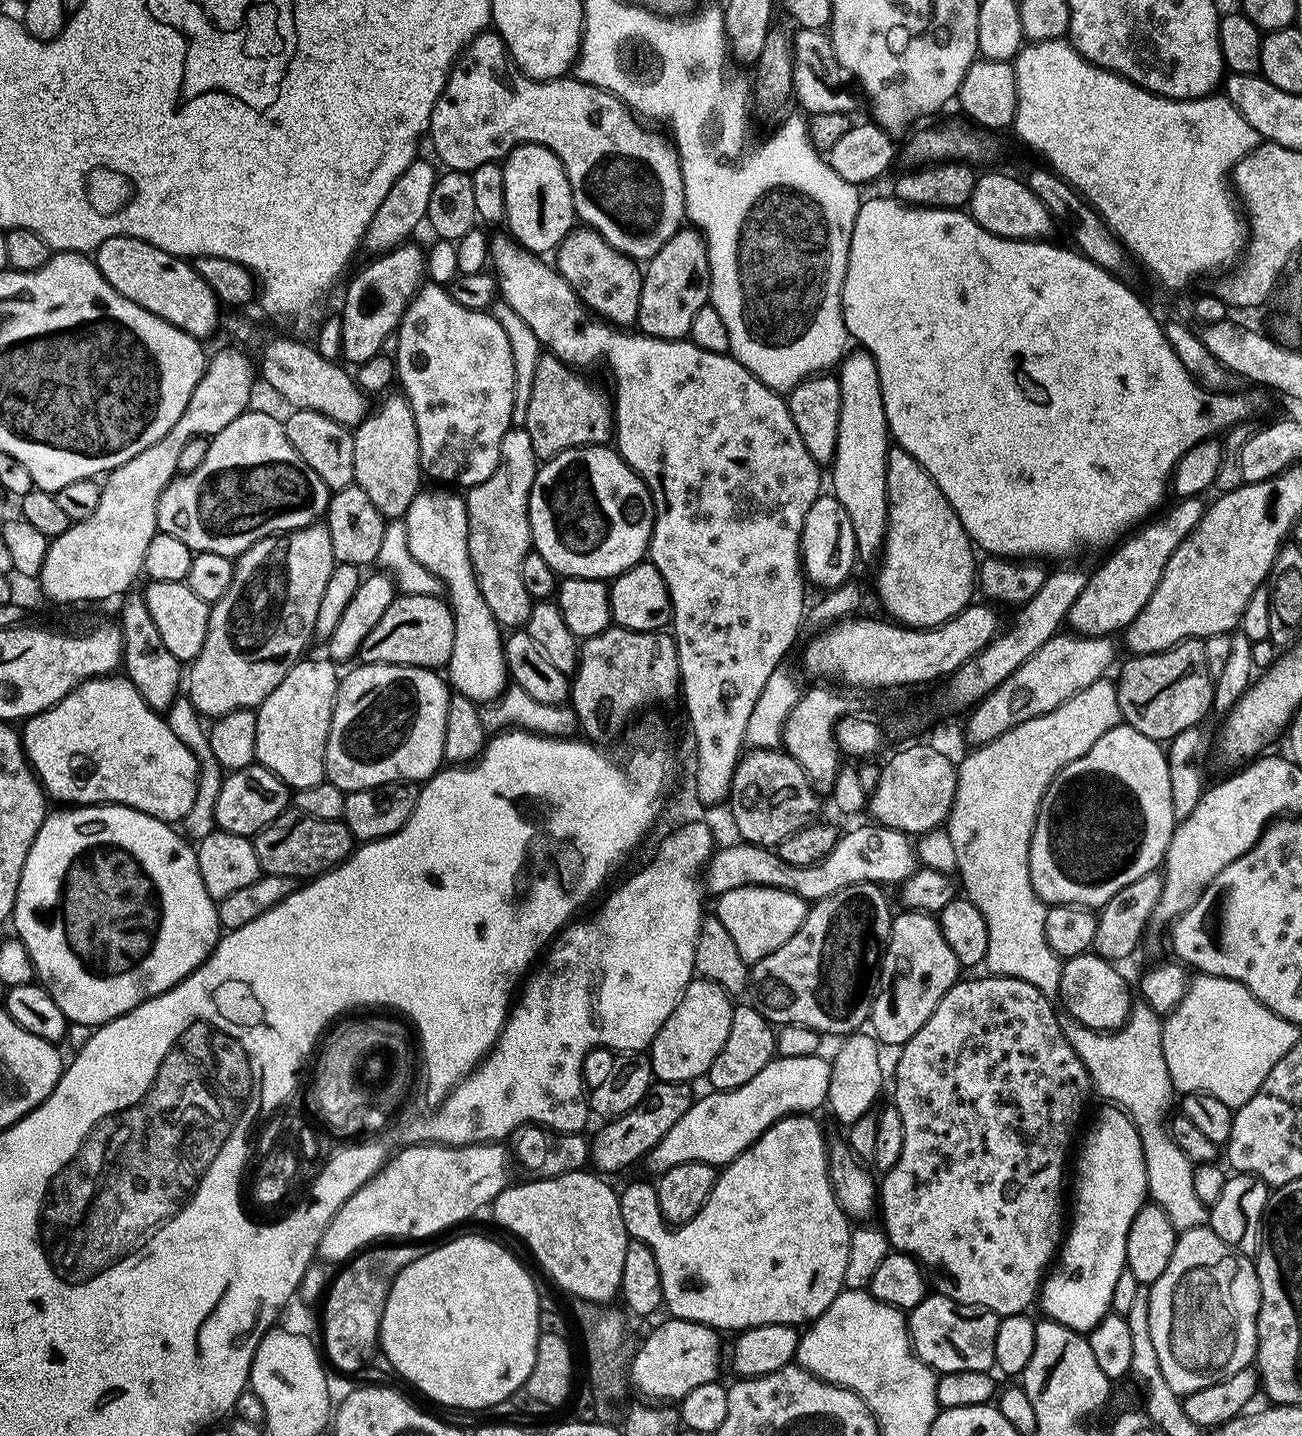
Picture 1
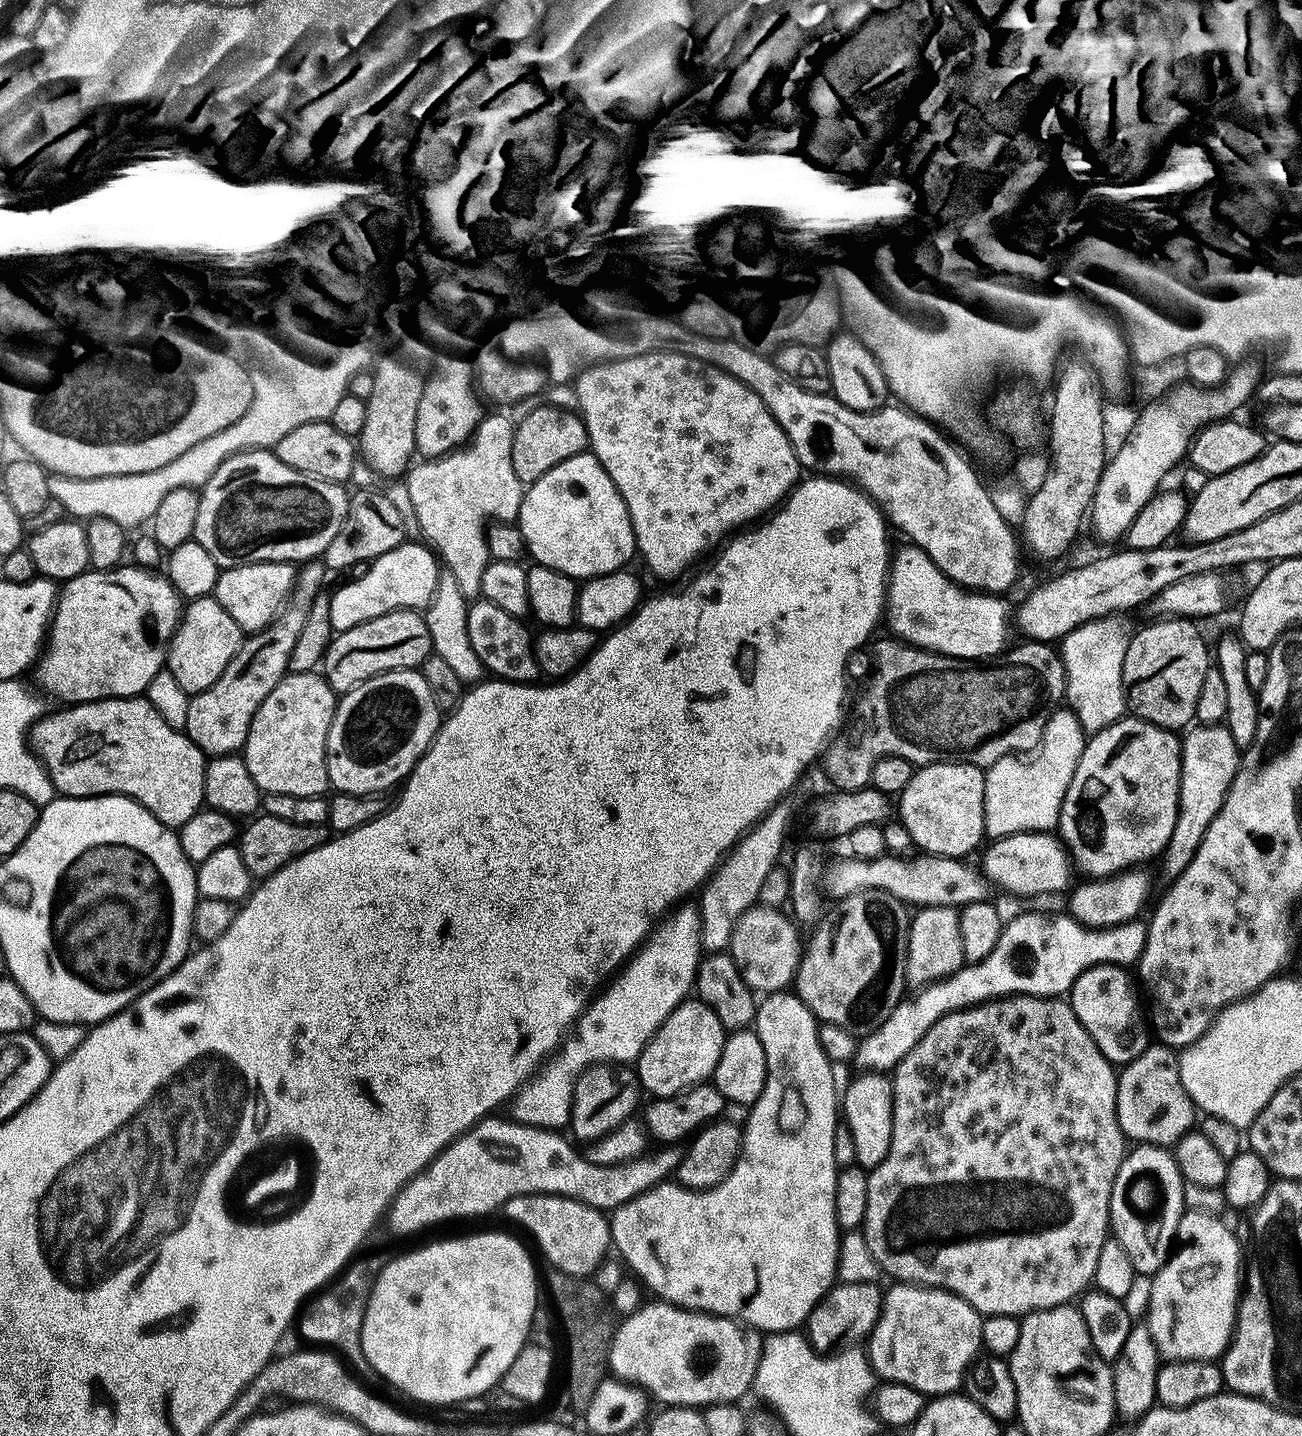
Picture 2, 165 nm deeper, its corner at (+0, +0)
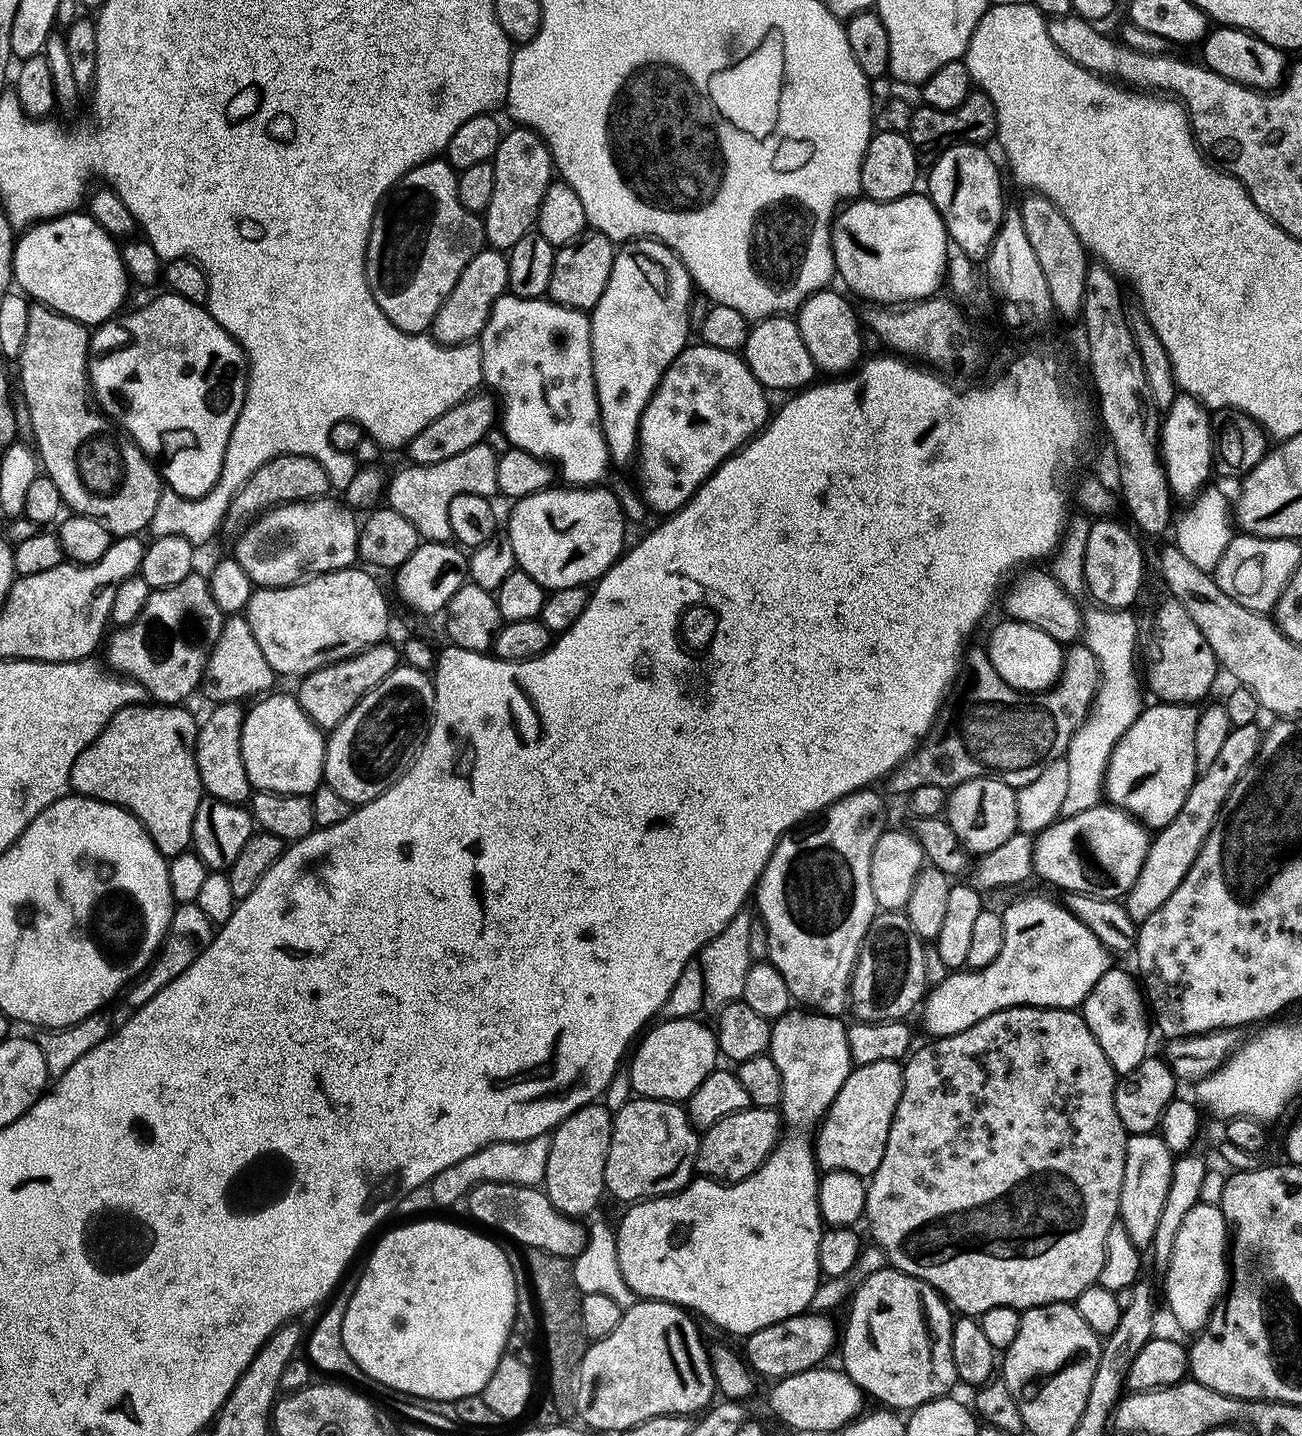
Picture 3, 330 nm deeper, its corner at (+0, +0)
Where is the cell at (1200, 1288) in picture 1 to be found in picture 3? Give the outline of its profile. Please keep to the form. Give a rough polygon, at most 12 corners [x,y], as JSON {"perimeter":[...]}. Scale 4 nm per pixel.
{"perimeter":[[1186,1214],[1166,1273],[1175,1322],[1199,1334],[1230,1284],[1230,1224]]}

